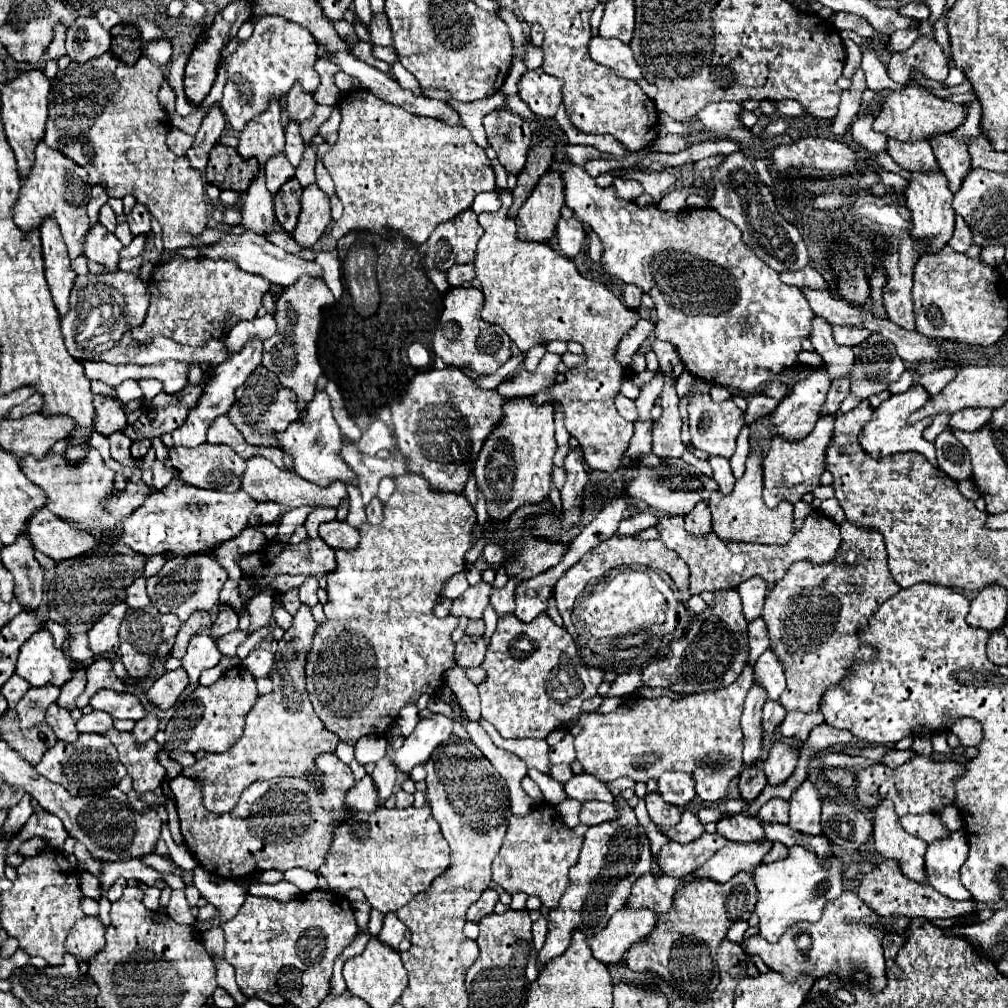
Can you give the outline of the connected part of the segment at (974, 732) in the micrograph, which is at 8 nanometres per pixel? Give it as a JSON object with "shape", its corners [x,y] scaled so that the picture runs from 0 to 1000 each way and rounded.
{"shape":[[[963,712],[949,714],[949,716],[943,720],[943,726],[953,734],[955,740],[967,740],[967,738],[971,738],[973,732],[975,732],[973,718],[971,718],[969,714],[963,714]]]}

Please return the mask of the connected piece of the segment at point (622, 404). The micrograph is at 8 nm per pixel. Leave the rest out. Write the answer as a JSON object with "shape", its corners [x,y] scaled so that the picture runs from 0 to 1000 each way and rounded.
{"shape":[[[612,391],[612,393],[610,393],[610,403],[612,403],[614,411],[616,411],[620,417],[624,417],[624,419],[630,419],[630,417],[632,417],[632,407],[630,407],[630,401],[628,401],[626,395],[622,395],[622,393],[618,393],[618,391]]]}

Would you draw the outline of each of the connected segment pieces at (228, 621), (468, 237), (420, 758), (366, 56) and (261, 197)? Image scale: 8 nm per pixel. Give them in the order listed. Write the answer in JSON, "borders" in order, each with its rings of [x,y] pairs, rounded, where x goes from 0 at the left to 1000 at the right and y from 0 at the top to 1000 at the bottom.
{"borders":[[[[217,599],[217,607],[215,607],[215,613],[211,617],[211,633],[221,631],[225,627],[231,627],[235,623],[235,617],[237,617],[237,611],[231,605],[231,601]]],[[[467,206],[451,218],[439,220],[422,240],[422,266],[445,268],[449,262],[471,258],[471,244],[479,234],[479,226]]],[[[434,706],[416,714],[412,726],[402,732],[402,738],[396,744],[392,744],[392,760],[406,768],[410,760],[426,754],[428,746],[449,728],[449,716],[449,712]]],[[[360,40],[350,42],[350,44],[346,44],[346,42],[344,42],[344,50],[346,50],[352,58],[356,58],[356,60],[364,62],[366,65],[370,65],[370,67],[374,67],[374,69],[378,69],[378,71],[386,71],[386,67],[388,67],[384,62],[378,62],[378,60],[370,58],[370,54],[368,54],[368,46],[366,46],[366,44],[362,44]]],[[[259,165],[255,177],[249,179],[245,190],[241,192],[241,222],[229,226],[229,230],[239,232],[243,228],[249,228],[253,232],[265,232],[269,230],[271,222],[273,222],[271,192],[265,188],[263,167]]]]}

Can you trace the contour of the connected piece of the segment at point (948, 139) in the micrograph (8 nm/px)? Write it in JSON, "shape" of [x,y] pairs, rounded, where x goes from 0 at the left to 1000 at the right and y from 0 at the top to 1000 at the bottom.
{"shape":[[[939,131],[939,135],[924,135],[922,141],[926,145],[926,153],[928,153],[932,165],[936,167],[936,171],[941,177],[943,190],[949,190],[955,175],[963,167],[959,145],[953,139],[949,139],[949,135],[945,131]]]}

